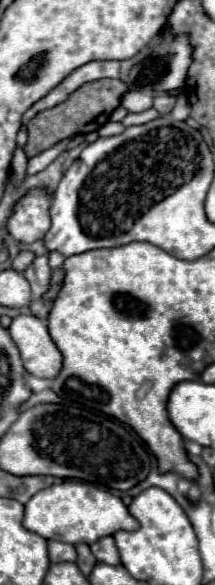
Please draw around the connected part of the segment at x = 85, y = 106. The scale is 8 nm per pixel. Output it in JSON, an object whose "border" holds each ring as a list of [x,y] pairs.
{"border":[[[100,79],[100,81],[84,83],[64,103],[42,111],[28,121],[28,125],[26,125],[28,143],[24,147],[26,155],[34,157],[34,155],[42,153],[44,149],[50,149],[60,139],[66,139],[70,135],[86,135],[90,131],[98,131],[110,119],[110,113],[120,105],[126,91],[128,91],[128,85],[120,79]]]}

